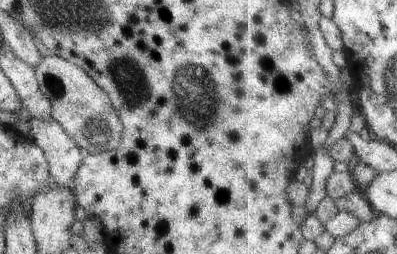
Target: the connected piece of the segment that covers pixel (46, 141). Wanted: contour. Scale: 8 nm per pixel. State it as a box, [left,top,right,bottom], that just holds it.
[27,118,83,187]

